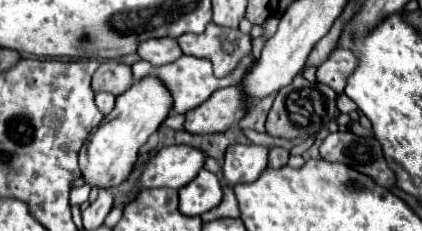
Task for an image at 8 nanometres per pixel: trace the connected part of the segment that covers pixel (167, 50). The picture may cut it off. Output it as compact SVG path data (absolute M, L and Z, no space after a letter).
M148 39L138 47L138 55L154 67L160 67L180 59L184 53L180 53L176 39Z

